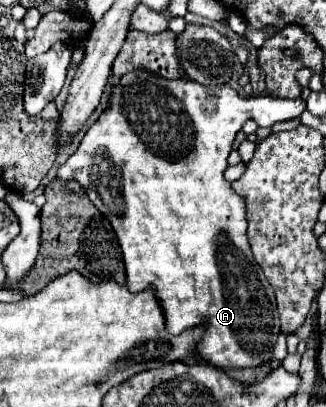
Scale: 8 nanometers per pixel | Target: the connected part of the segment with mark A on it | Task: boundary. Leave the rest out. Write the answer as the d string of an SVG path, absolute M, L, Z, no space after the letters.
M135 70L135 74L125 74L125 78L121 78L119 86L113 88L111 92L111 106L99 116L97 122L93 122L93 126L87 130L85 138L81 140L77 152L57 170L57 178L61 180L77 180L85 192L89 194L89 200L101 210L101 214L105 214L105 218L111 222L117 238L121 240L121 252L123 252L123 262L125 262L125 270L127 270L127 288L133 294L139 294L147 288L151 288L161 304L163 316L165 316L165 328L169 334L181 334L183 330L189 328L197 328L197 326L205 326L203 336L195 342L195 358L209 362L215 368L259 368L267 362L273 360L273 348L277 344L277 336L281 334L279 330L279 314L277 314L277 302L275 302L275 294L271 284L267 282L263 270L259 268L259 264L253 258L249 240L247 240L247 210L245 210L245 200L239 198L239 194L235 194L235 190L231 188L231 184L225 180L225 170L227 170L227 158L233 150L233 142L235 142L235 134L243 128L243 124L247 120L255 120L257 126L273 126L275 122L285 122L291 118L301 116L301 112L305 110L305 100L299 98L279 98L279 96L249 96L249 98L241 98L229 84L223 86L201 86L193 80L181 80L181 82L171 82L167 78L149 74L145 70Z

